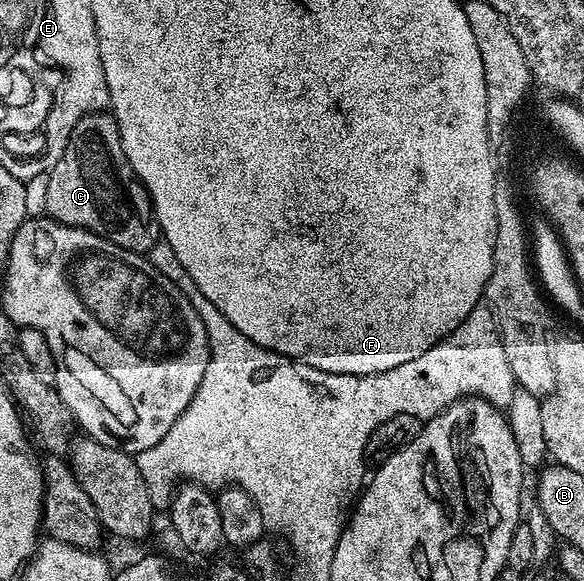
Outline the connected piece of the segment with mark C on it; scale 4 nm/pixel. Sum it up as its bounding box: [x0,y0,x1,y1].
[42,110,161,253]

